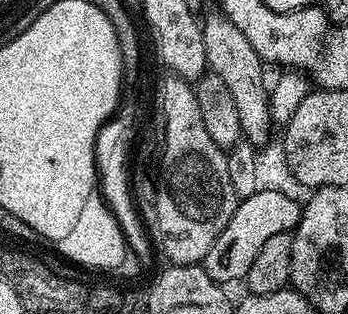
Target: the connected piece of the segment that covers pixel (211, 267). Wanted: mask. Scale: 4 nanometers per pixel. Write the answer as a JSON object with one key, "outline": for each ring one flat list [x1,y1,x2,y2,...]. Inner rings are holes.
{"outline":[[263,187,256,194,241,197,234,205,232,218,228,218,228,226,220,230,220,238,212,242,212,250,208,250,200,263,217,284,230,286,233,280,245,281,248,266,260,254,264,242,276,234,293,233,301,217,302,204,274,188]]}

